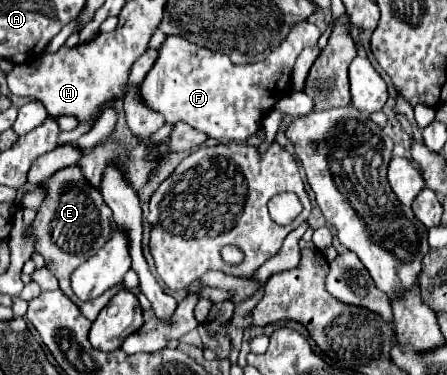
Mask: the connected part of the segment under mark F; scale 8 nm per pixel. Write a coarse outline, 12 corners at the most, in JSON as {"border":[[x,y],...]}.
{"border":[[321,32],[265,62],[167,36],[139,90],[169,124],[247,140]]}

